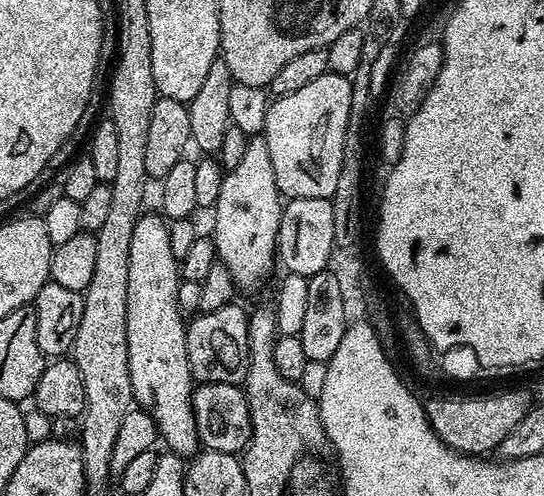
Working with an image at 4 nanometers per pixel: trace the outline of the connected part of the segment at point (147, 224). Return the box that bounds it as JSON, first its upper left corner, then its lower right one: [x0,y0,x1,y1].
[128,213,200,459]

